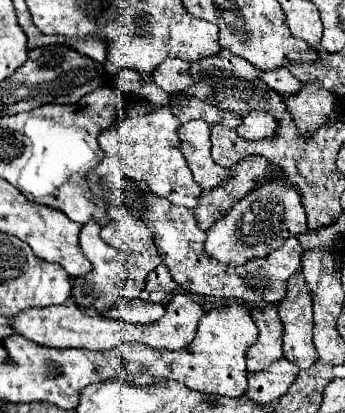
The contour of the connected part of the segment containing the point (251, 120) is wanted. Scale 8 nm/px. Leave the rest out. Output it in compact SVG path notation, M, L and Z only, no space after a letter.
M250 112L236 130L246 140L260 140L260 138L274 136L276 124L274 124L274 118L268 116L266 112Z

